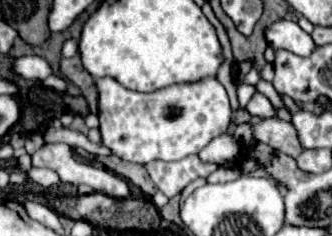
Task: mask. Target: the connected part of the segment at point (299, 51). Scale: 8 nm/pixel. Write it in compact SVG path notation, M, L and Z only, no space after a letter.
M279 20L265 28L265 40L273 50L289 50L297 56L309 56L315 48L311 36L291 20Z

